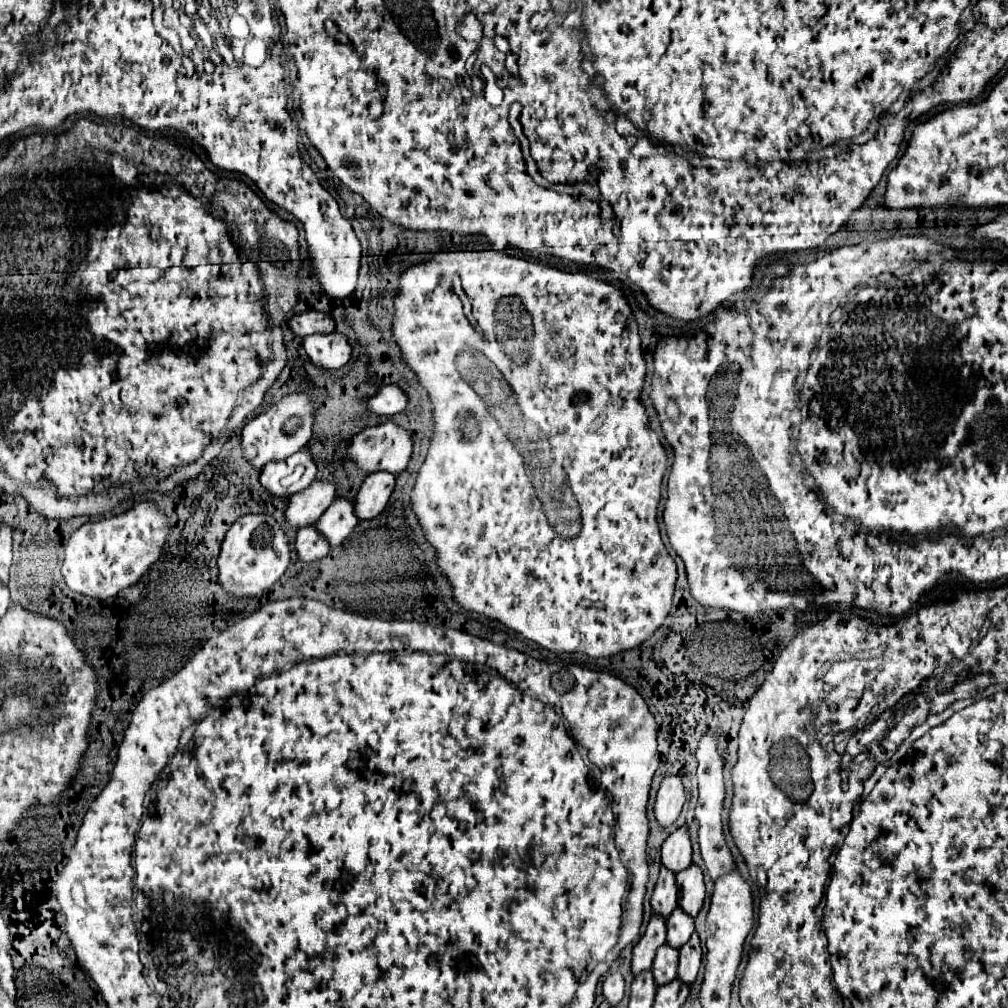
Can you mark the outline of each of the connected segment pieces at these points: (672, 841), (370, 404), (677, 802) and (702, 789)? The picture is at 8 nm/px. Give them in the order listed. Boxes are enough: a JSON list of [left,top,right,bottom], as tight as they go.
[[661,829,691,873],[365,385,407,417],[653,775,685,829],[695,731,735,881]]

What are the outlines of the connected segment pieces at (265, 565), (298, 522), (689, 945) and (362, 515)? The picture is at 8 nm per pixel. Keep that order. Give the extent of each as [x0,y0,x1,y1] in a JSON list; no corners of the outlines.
[[217,515,291,599],[285,481,335,531],[677,933,701,983],[355,471,395,521]]

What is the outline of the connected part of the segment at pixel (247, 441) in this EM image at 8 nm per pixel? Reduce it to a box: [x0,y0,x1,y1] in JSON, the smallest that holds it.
[241,393,313,469]

